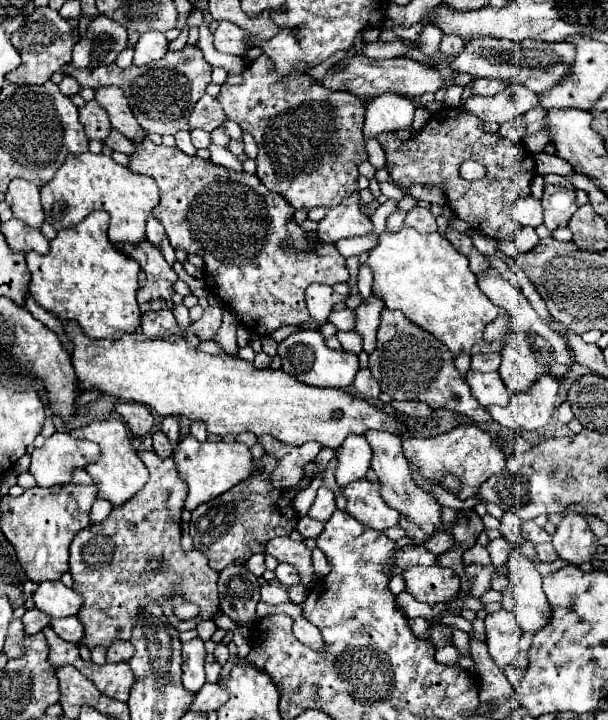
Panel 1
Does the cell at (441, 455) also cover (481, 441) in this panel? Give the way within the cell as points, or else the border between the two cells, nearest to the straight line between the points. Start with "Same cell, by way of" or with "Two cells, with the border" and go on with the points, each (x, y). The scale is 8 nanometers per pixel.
Same cell, by way of (463, 447)

